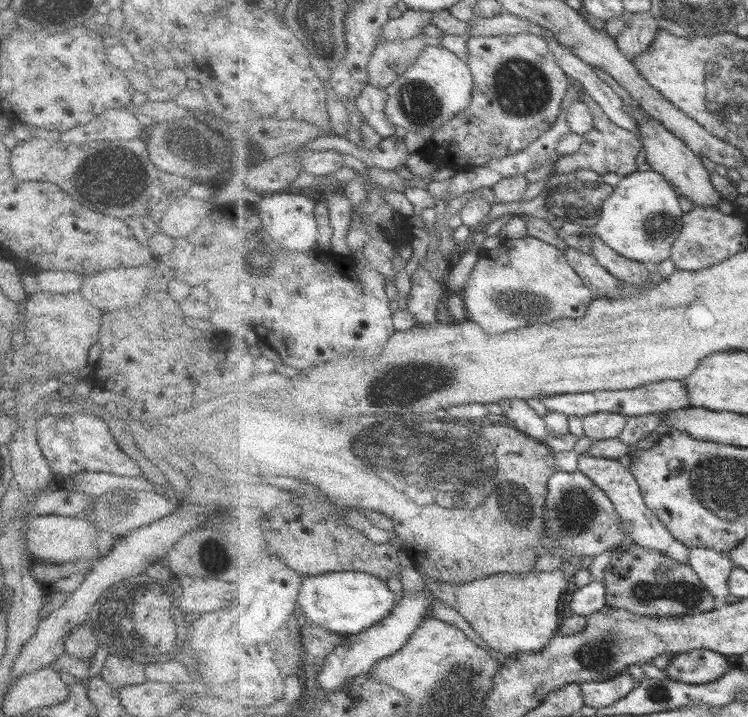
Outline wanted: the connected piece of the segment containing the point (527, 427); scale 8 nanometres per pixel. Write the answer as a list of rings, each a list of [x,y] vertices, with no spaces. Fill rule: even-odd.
[[[506,398],[499,404],[504,410],[503,414],[508,423],[528,434],[530,438],[544,441],[550,434],[545,417],[540,416],[532,404],[526,402],[526,399]]]

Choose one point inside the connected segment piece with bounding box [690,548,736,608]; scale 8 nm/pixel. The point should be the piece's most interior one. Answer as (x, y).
(715, 568)

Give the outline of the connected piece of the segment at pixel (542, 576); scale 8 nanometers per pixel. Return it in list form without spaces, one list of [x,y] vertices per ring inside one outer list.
[[[534,569],[528,574],[515,574],[502,572],[496,576],[488,576],[468,582],[468,584],[436,584],[432,592],[447,605],[457,610],[478,635],[503,658],[516,656],[516,654],[540,654],[546,646],[558,636],[561,631],[560,606],[562,596],[568,590],[569,582],[562,570],[542,572]]]

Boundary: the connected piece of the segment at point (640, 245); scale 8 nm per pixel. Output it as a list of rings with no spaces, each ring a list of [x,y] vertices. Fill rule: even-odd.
[[[651,168],[649,171],[636,171],[621,179],[614,194],[606,200],[606,204],[602,208],[602,220],[593,227],[593,230],[594,234],[600,235],[608,245],[626,258],[636,259],[641,263],[654,266],[668,258],[672,259],[675,242],[683,233],[684,216],[686,216],[686,212],[682,210],[680,193],[676,191],[674,184],[668,181],[664,174]]]

